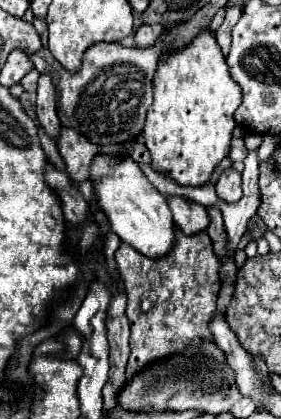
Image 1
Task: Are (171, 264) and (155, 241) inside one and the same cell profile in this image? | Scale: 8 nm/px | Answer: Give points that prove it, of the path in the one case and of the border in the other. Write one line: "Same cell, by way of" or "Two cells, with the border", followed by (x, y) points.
Two cells, with the border (122, 242), (127, 243), (136, 251), (142, 253), (142, 255), (156, 260), (172, 252), (176, 244), (177, 230)

